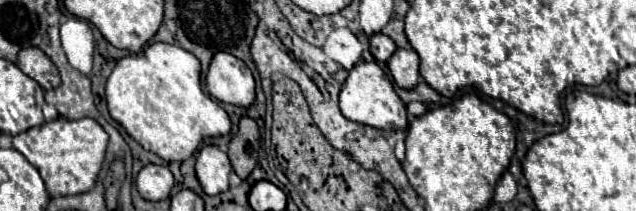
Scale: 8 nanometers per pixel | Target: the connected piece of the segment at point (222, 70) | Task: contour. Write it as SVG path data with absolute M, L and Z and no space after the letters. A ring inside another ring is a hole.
M215 53L205 75L205 87L221 103L249 107L255 99L255 79L249 67L231 53Z

